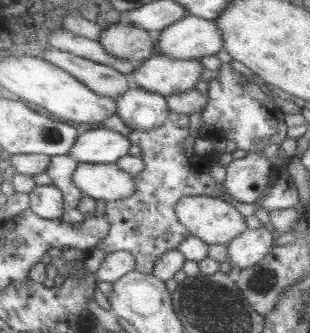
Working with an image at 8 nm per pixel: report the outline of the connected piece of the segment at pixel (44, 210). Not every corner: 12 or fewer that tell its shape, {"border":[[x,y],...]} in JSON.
{"border":[[54,183],[37,185],[30,207],[44,219],[60,220],[65,193]]}

